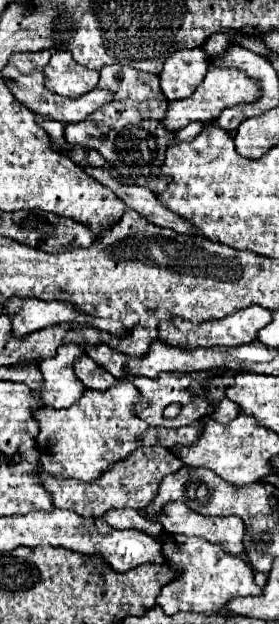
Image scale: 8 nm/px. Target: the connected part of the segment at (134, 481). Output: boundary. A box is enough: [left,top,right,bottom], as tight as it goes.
[42,446,182,518]

